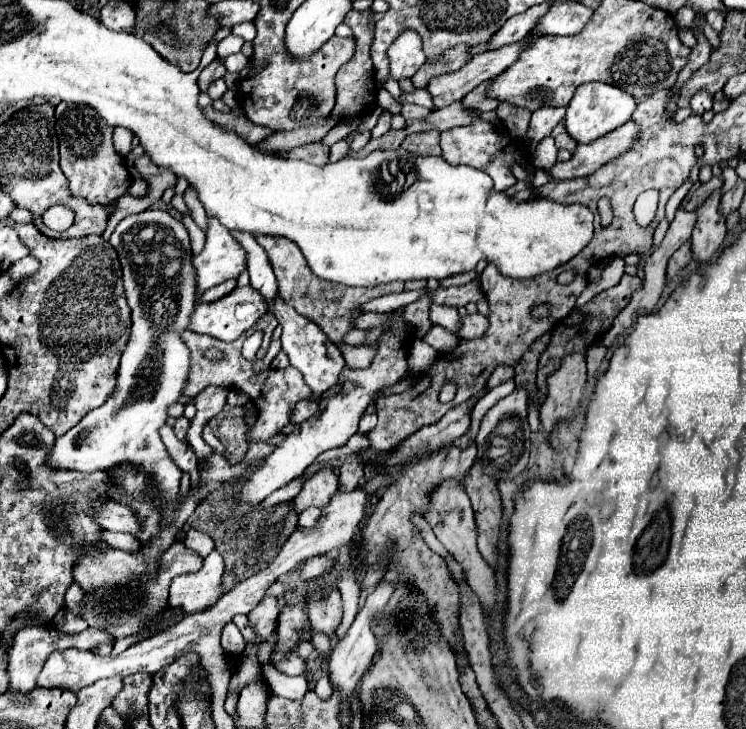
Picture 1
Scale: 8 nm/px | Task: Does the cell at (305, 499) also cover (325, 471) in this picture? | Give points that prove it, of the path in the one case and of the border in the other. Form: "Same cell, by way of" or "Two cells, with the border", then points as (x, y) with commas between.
Same cell, by way of (310, 484)

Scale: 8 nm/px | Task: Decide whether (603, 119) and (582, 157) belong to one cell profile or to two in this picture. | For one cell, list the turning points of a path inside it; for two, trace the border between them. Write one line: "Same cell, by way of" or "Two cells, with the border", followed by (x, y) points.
Two cells, with the border (577, 144), (590, 144), (595, 140), (599, 140), (602, 136), (621, 128), (622, 124), (626, 124), (626, 122), (632, 119)

